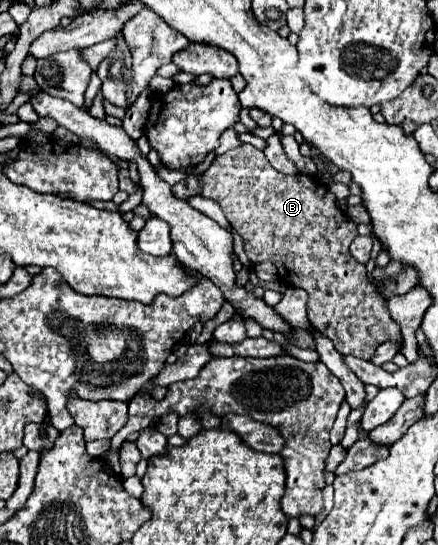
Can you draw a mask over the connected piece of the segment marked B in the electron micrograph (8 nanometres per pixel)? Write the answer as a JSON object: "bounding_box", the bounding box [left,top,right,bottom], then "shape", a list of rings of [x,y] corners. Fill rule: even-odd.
{"bounding_box":[199,144,403,360],"shape":[[[241,144],[225,154],[217,154],[209,170],[199,176],[199,184],[201,196],[215,200],[233,230],[243,238],[245,254],[249,256],[249,260],[255,264],[263,260],[273,262],[279,270],[279,278],[283,284],[307,292],[309,322],[335,344],[339,354],[351,354],[363,360],[371,360],[373,352],[381,342],[391,340],[397,342],[399,348],[403,346],[401,330],[397,322],[393,322],[393,318],[389,316],[385,298],[367,278],[365,266],[359,264],[349,252],[349,244],[357,236],[357,226],[345,212],[339,210],[337,198],[325,184],[317,182],[313,176],[287,176],[277,172],[265,158],[263,150],[257,150],[251,144]]]}

